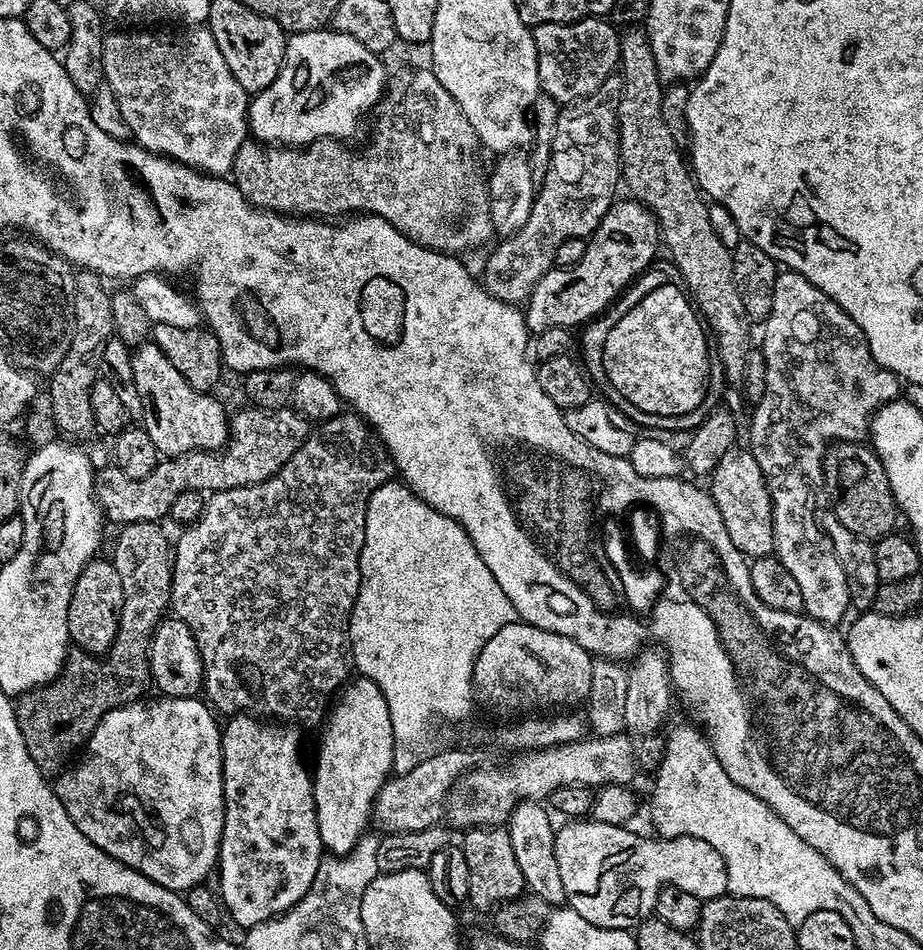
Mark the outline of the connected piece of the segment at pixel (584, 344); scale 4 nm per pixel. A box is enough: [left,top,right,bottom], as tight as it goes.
[578,260,680,421]

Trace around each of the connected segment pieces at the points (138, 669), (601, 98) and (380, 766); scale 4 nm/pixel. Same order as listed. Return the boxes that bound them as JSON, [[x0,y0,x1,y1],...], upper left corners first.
[[15,521,166,774],[482,74,621,305],[312,679,396,856]]

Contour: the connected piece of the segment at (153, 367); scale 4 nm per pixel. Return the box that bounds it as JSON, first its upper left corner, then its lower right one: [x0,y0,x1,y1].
[132,342,229,456]

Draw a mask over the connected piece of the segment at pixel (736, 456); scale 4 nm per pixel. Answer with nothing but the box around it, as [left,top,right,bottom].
[710,446,774,558]

